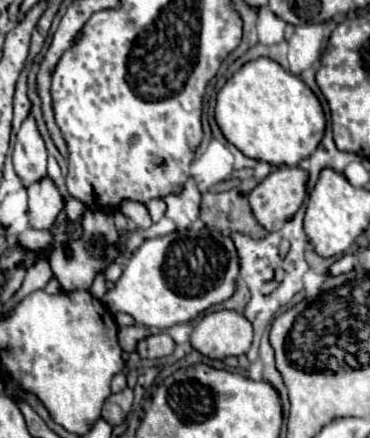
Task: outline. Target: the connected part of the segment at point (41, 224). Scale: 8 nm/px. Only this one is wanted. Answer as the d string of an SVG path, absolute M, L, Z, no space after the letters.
M46 177L40 183L28 185L28 219L34 229L48 231L62 211L62 195Z

